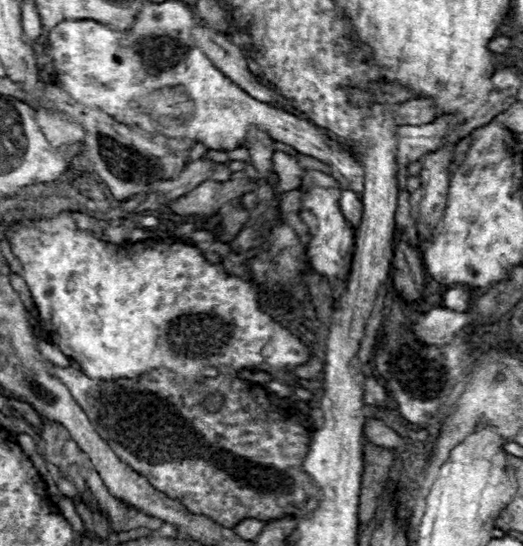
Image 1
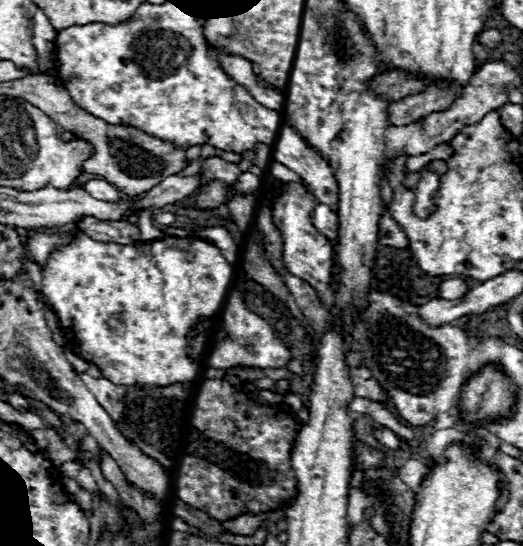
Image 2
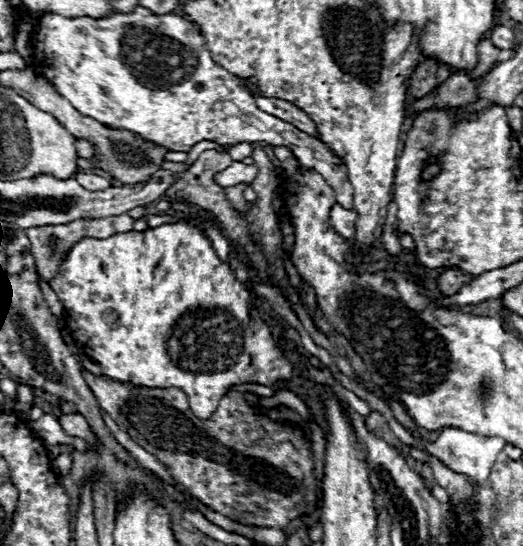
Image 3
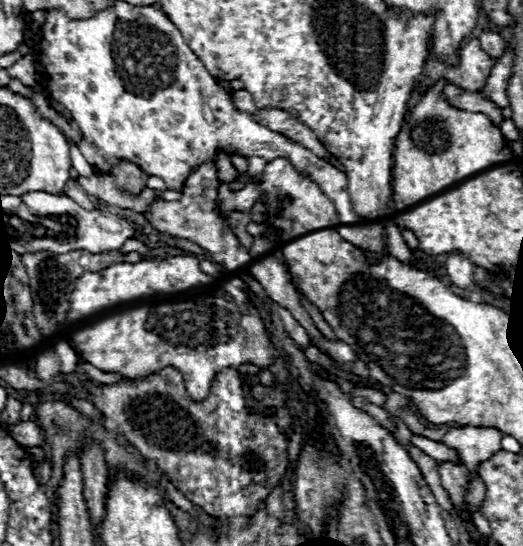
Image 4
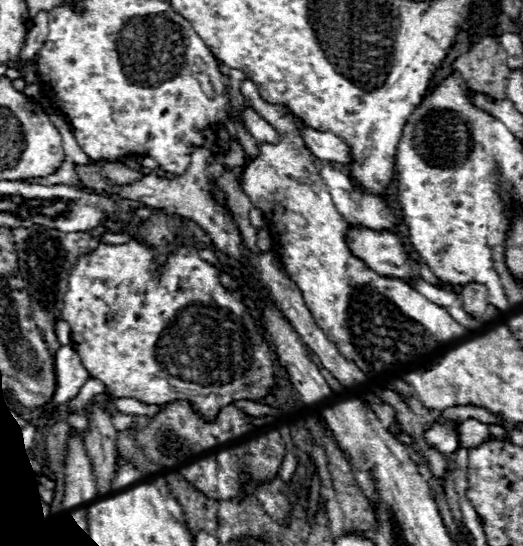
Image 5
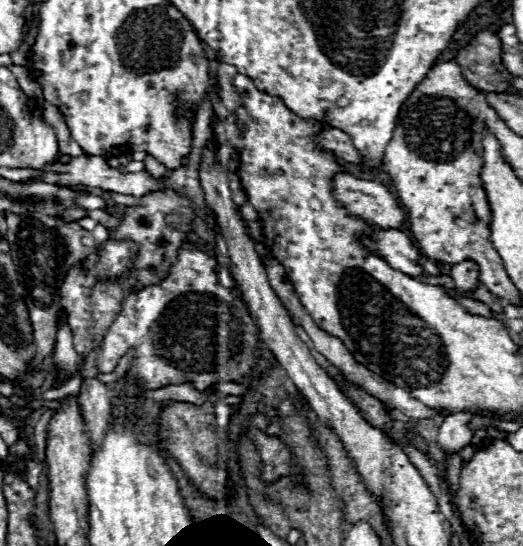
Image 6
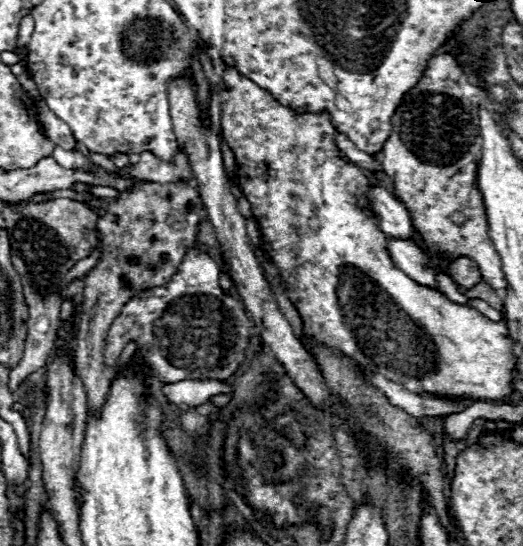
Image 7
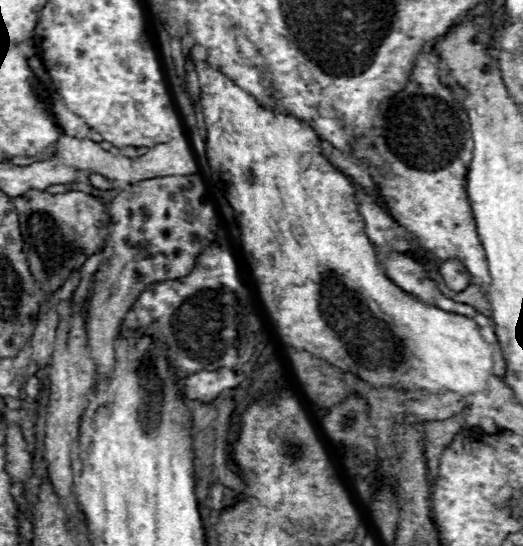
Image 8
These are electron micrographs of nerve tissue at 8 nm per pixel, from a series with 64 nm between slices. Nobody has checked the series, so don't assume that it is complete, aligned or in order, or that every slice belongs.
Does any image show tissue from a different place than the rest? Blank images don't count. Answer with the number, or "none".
none

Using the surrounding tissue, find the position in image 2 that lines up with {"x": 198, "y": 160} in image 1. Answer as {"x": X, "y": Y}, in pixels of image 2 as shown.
{"x": 207, "y": 157}

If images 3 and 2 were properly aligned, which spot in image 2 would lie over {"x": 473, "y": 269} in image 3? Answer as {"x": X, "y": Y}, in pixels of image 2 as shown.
{"x": 477, "y": 275}

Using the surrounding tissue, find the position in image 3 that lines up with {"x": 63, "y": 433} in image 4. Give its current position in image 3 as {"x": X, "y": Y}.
{"x": 75, "y": 429}

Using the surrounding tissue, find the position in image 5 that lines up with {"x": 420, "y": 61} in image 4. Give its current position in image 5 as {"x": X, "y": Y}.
{"x": 431, "y": 62}

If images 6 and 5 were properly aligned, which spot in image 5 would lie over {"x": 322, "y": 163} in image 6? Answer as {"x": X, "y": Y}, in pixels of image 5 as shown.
{"x": 324, "y": 167}

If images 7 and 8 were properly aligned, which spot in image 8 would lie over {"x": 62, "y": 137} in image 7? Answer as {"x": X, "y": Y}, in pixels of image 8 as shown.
{"x": 79, "y": 130}

